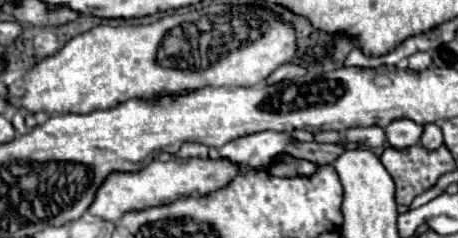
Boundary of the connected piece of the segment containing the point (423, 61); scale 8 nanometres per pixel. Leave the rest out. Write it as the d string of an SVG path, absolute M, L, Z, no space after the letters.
M416 53L416 55L410 55L408 61L410 61L408 69L412 69L412 71L424 71L424 69L428 69L428 67L432 65L432 57L430 57L428 53Z

